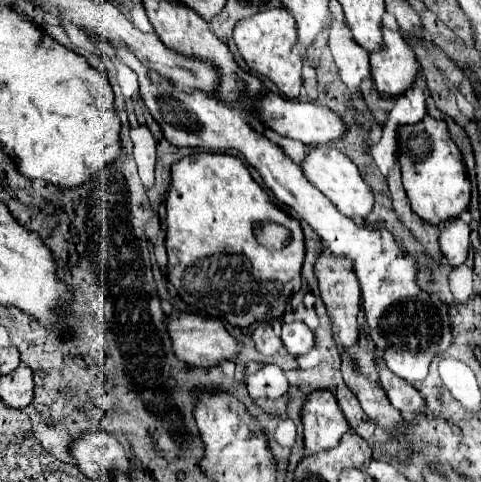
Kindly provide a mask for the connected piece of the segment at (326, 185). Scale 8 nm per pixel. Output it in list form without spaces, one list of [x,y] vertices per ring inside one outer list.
[[[317,146],[307,150],[303,162],[301,162],[303,174],[305,178],[317,188],[321,190],[333,204],[335,208],[351,218],[365,218],[371,208],[373,208],[373,194],[369,190],[369,186],[363,182],[363,178],[359,176],[357,166],[337,148],[333,146]]]

